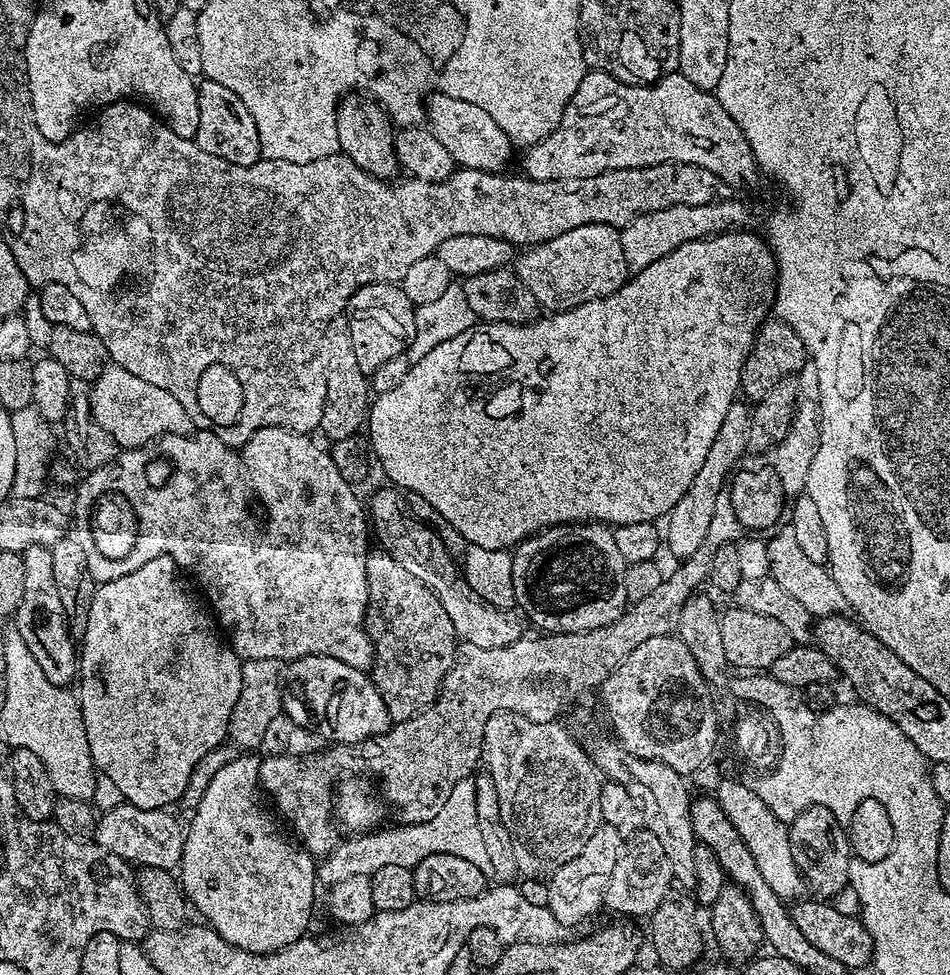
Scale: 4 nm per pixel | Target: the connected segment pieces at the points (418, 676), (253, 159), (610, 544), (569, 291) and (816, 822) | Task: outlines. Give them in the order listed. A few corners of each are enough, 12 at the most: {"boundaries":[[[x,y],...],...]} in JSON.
{"boundaries":[[[383,550],[366,558],[372,685],[388,719],[436,701],[458,637]],[[204,78],[196,145],[234,166],[262,159],[242,98]],[[560,524],[517,544],[515,607],[545,633],[629,607],[611,527]],[[574,226],[515,257],[549,313],[630,279],[621,229]],[[811,804],[788,837],[805,885],[835,898],[854,859],[847,827]]]}

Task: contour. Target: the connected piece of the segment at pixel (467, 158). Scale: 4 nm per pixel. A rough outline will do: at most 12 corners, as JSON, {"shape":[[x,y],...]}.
{"shape":[[431,97],[426,124],[460,168],[503,173],[514,142],[482,106]]}

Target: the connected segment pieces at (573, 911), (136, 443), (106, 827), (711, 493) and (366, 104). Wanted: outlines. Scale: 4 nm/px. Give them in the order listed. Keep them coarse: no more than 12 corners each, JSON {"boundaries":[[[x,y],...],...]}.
{"boundaries":[[[601,823],[547,881],[569,926],[604,908],[625,837]],[[130,370],[91,381],[92,419],[121,449],[194,425],[185,401]],[[163,807],[101,815],[94,843],[140,868],[181,866],[186,828]],[[749,405],[726,410],[714,446],[666,517],[666,548],[689,559],[724,480],[749,451]],[[367,94],[336,105],[339,151],[379,180],[401,171],[392,117]]]}

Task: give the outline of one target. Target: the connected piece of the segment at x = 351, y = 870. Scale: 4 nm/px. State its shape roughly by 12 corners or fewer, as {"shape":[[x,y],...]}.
{"shape":[[476,781],[458,782],[438,818],[337,843],[318,880],[414,869],[458,854],[491,873],[478,830]]}

